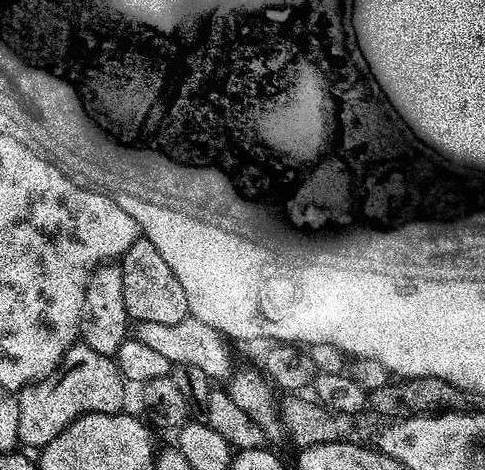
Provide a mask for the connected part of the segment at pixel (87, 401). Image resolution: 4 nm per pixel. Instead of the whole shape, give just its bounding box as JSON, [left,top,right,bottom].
[18,344,129,448]

